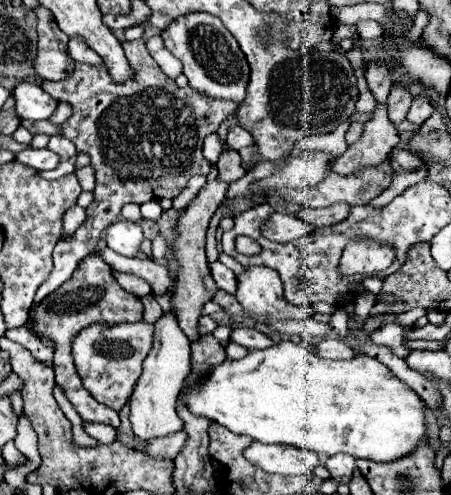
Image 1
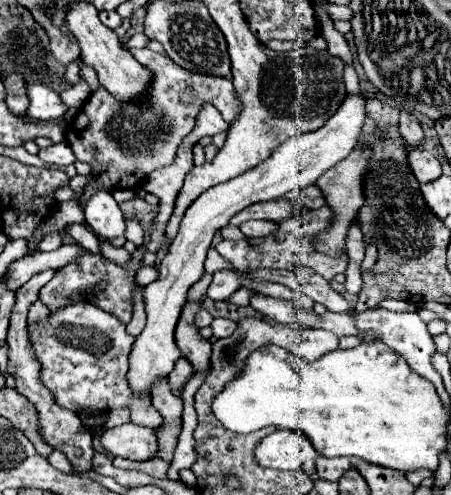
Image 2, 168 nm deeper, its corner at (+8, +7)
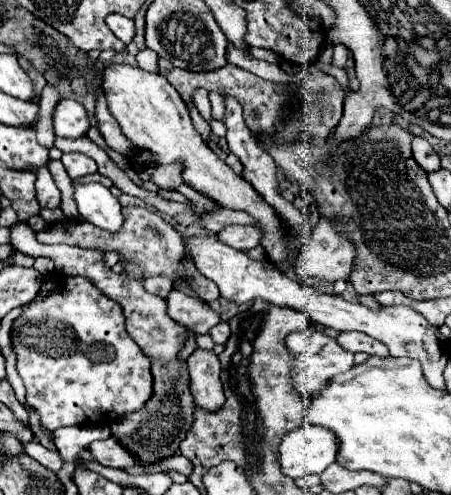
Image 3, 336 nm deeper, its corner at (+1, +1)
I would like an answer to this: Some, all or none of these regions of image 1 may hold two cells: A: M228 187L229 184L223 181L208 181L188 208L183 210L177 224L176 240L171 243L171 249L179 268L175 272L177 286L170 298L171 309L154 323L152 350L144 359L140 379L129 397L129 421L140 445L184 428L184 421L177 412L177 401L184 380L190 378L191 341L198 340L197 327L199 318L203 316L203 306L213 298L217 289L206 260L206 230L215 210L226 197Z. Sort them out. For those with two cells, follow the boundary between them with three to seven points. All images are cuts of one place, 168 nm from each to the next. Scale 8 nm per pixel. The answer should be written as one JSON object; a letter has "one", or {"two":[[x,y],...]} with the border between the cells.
{"A":{"two":[[171,309],[174,311],[175,320],[179,327],[191,340]]}}

